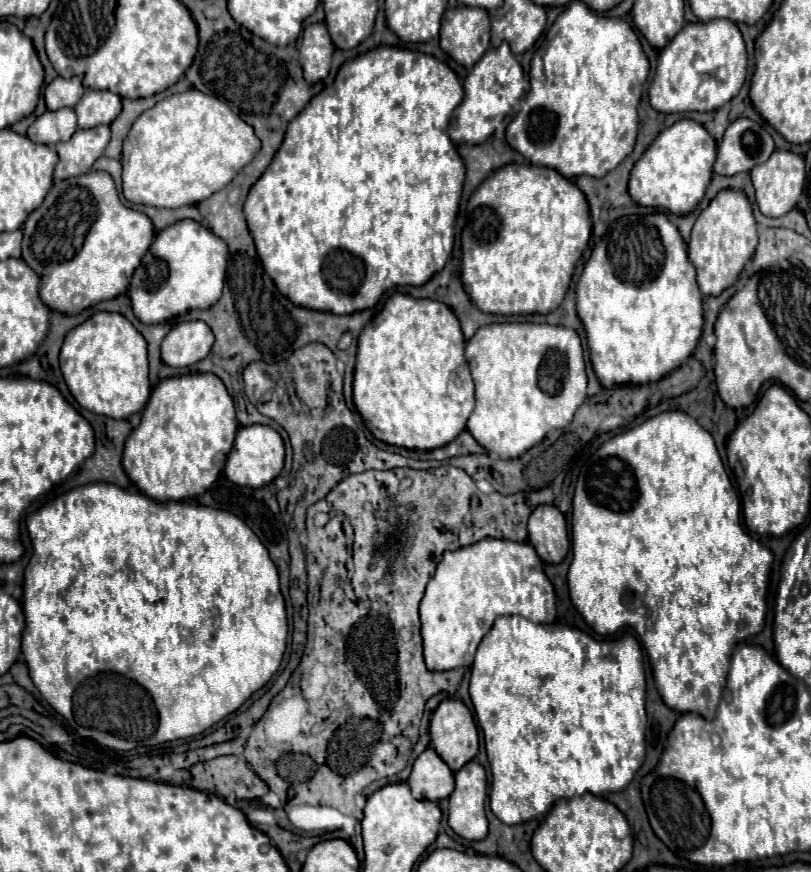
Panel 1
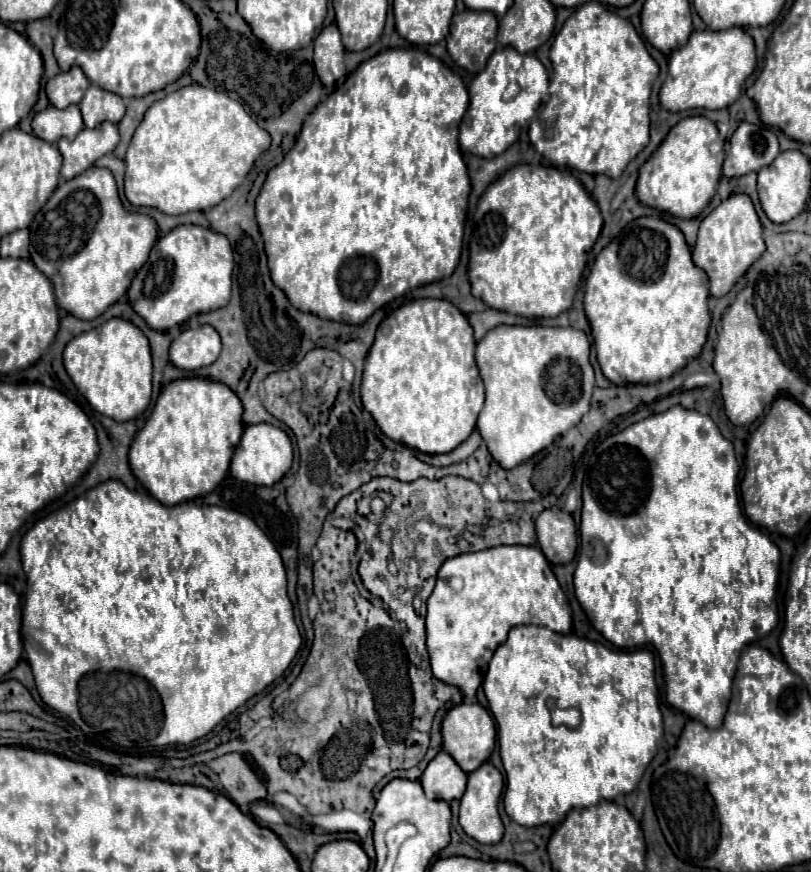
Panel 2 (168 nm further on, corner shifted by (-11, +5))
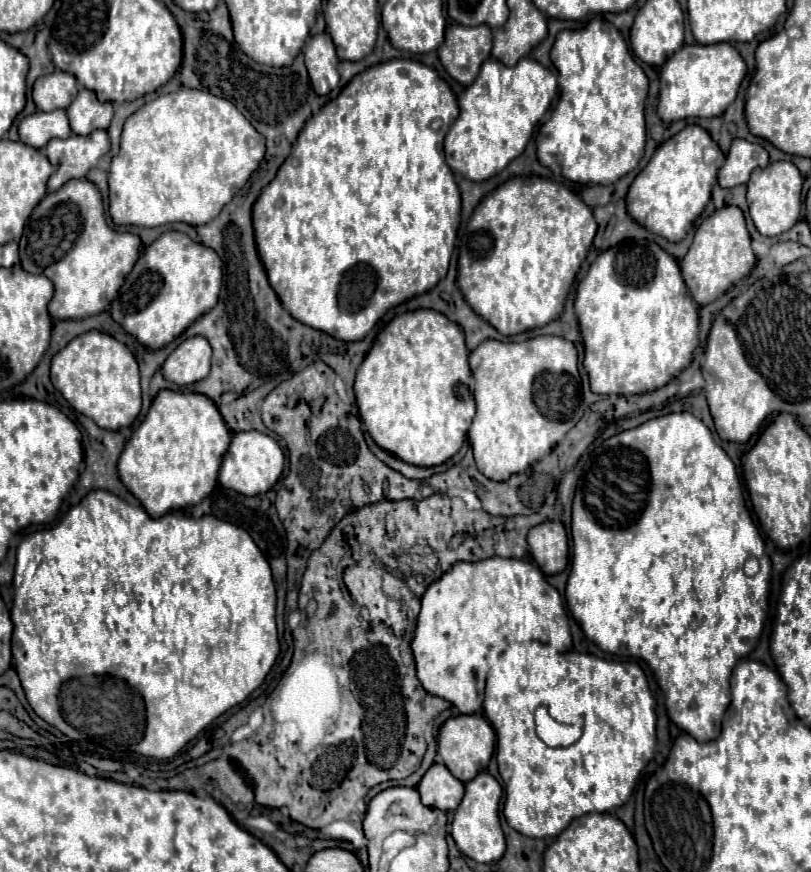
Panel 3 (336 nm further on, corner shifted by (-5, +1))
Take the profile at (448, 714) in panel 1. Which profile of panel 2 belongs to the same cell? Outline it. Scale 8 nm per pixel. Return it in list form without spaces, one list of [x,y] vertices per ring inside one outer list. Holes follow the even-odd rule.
[[[465,701],[465,703],[453,707],[443,719],[441,733],[443,733],[443,749],[457,761],[457,765],[465,773],[471,773],[477,767],[481,767],[495,749],[495,737],[497,737],[495,721],[487,713],[487,709],[483,709],[475,701]]]

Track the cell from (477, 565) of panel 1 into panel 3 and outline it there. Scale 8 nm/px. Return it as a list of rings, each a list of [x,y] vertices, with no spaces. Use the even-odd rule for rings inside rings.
[[[489,557],[475,563],[455,563],[447,573],[433,581],[423,599],[421,611],[417,617],[417,629],[411,643],[417,677],[427,693],[451,701],[459,713],[475,713],[483,705],[485,675],[491,663],[511,645],[525,641],[541,641],[553,645],[557,651],[571,649],[569,619],[563,609],[563,601],[555,587],[545,581],[545,575],[529,559],[507,559],[507,557]]]

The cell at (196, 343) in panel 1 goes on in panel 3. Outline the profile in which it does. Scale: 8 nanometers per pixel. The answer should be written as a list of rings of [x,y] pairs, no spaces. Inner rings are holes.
[[[189,337],[177,345],[177,349],[165,359],[161,371],[167,381],[177,385],[189,385],[207,377],[211,369],[211,349],[205,337]]]

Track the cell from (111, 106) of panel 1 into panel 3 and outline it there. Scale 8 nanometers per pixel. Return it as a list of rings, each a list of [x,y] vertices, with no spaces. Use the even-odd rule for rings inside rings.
[[[81,89],[67,107],[69,123],[75,135],[89,135],[95,129],[107,129],[113,119],[113,105],[101,103],[93,91]]]

